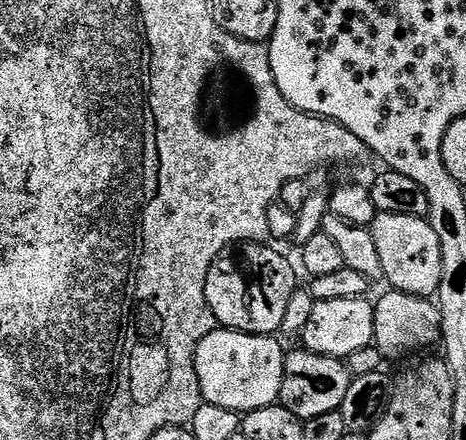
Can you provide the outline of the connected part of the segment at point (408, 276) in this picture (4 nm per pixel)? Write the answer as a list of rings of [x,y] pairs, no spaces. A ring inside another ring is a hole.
[[[376,215],[370,226],[377,255],[381,257],[383,280],[396,292],[431,298],[439,291],[441,282],[441,242],[433,226],[421,216]]]

